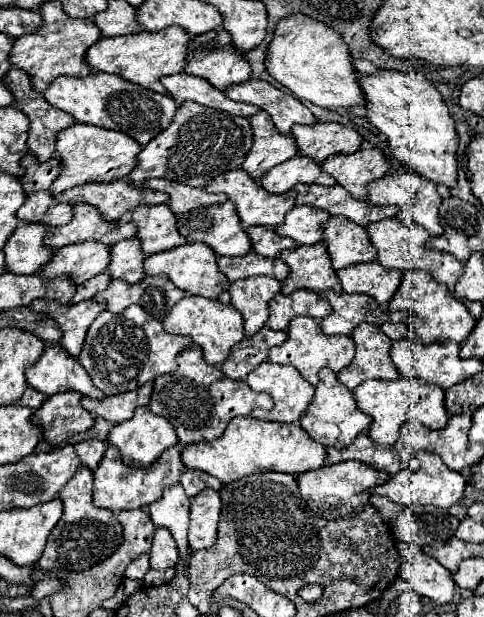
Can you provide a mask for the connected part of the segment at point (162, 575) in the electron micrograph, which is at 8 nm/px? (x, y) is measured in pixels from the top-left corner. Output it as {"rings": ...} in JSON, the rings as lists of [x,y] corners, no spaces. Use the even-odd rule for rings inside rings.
{"rings":[[[149,570],[143,578],[143,584],[145,586],[161,586],[161,582],[169,582],[171,578],[175,576],[173,570],[165,570],[165,572],[155,572],[155,570]]]}

